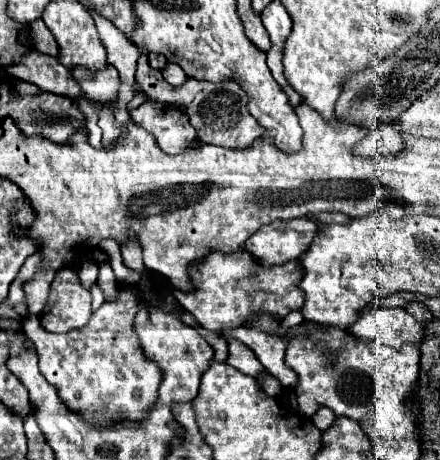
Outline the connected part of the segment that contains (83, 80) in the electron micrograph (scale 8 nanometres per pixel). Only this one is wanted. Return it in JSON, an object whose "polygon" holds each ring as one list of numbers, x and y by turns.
{"polygon":[[108,66,106,70,100,70,100,72,90,72,86,68,84,70,74,68,70,72,78,80,78,84,82,86,82,90,86,92,88,98,98,100,98,102,114,102,116,100,118,86,120,86,116,68]]}

